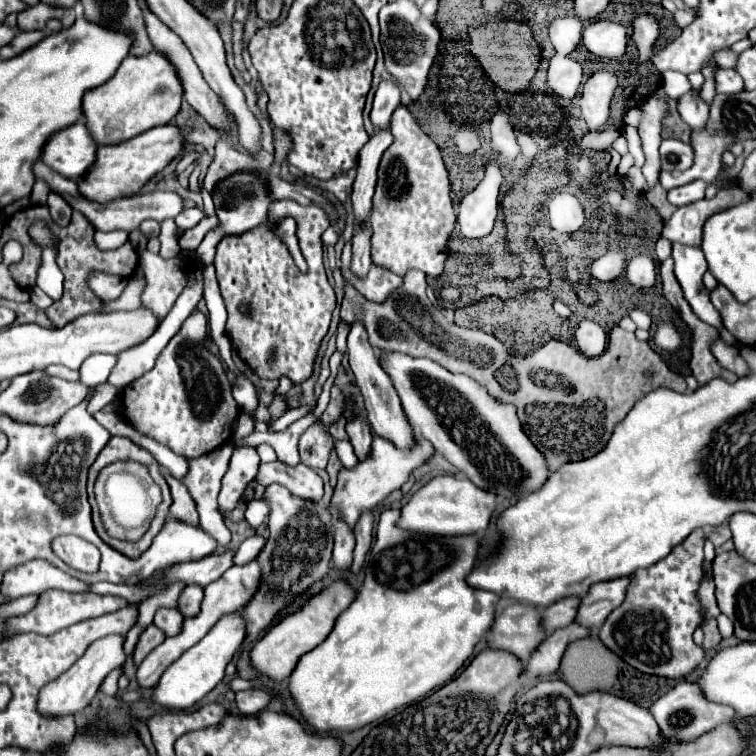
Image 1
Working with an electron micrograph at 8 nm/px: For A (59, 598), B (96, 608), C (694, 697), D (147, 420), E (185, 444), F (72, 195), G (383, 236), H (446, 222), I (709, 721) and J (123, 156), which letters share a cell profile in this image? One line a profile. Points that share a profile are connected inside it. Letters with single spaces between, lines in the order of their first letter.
A B
C I
D E
F
G H
J

